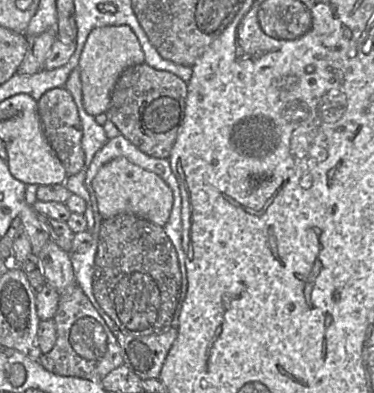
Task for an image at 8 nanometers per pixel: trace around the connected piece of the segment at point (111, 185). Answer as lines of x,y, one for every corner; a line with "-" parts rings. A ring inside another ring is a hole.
124,157
104,164
91,182
98,211
107,219
118,214
133,214
158,226
166,224
173,205
173,194
166,182
157,174
147,171

